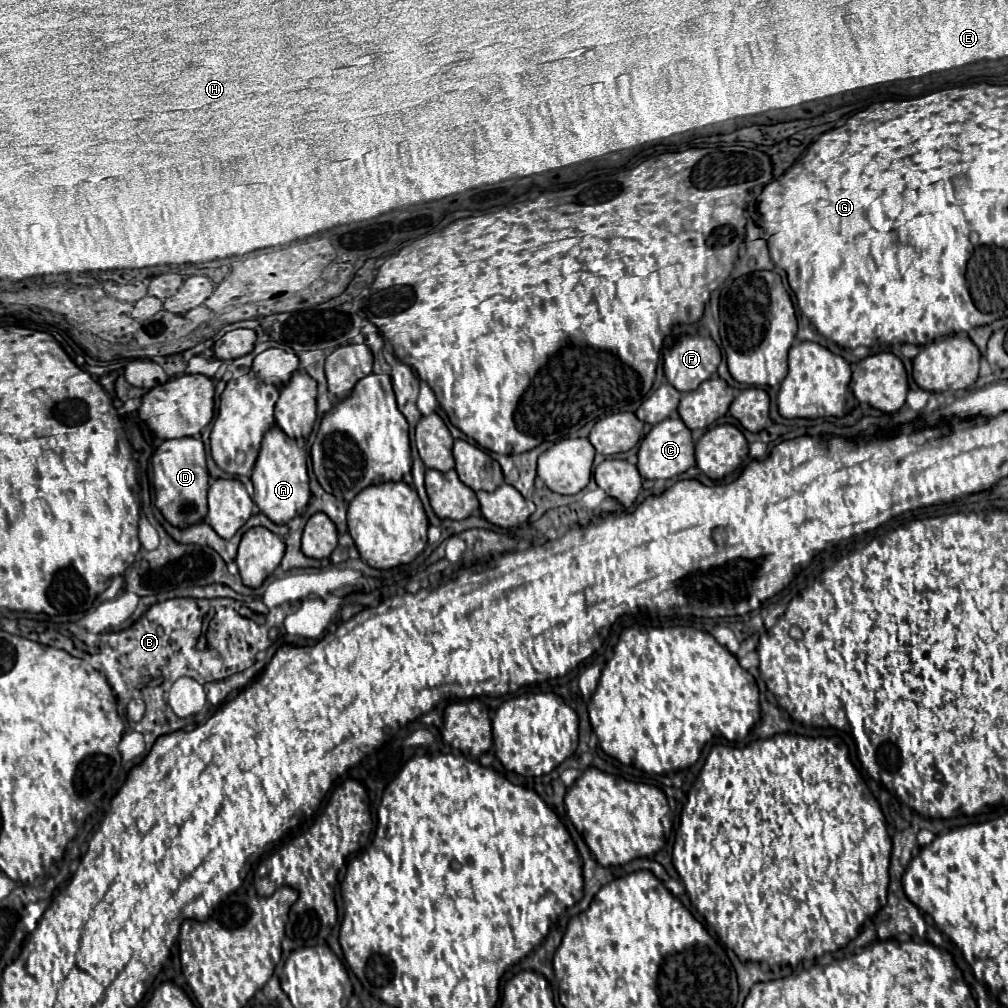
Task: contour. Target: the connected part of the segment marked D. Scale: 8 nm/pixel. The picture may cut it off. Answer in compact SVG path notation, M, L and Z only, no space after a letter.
M179 438L179 440L165 440L151 458L153 476L155 476L155 504L165 516L165 520L173 526L187 528L189 524L197 524L207 516L207 488L209 488L209 472L205 464L205 450L203 442L197 438Z

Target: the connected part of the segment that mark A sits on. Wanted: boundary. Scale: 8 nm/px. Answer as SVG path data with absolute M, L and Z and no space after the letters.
M273 426L265 434L251 480L253 480L253 488L255 488L253 502L271 522L287 524L291 518L305 512L309 498L311 498L309 474L307 473L307 452L293 438L285 436L285 432L281 432L281 428Z

